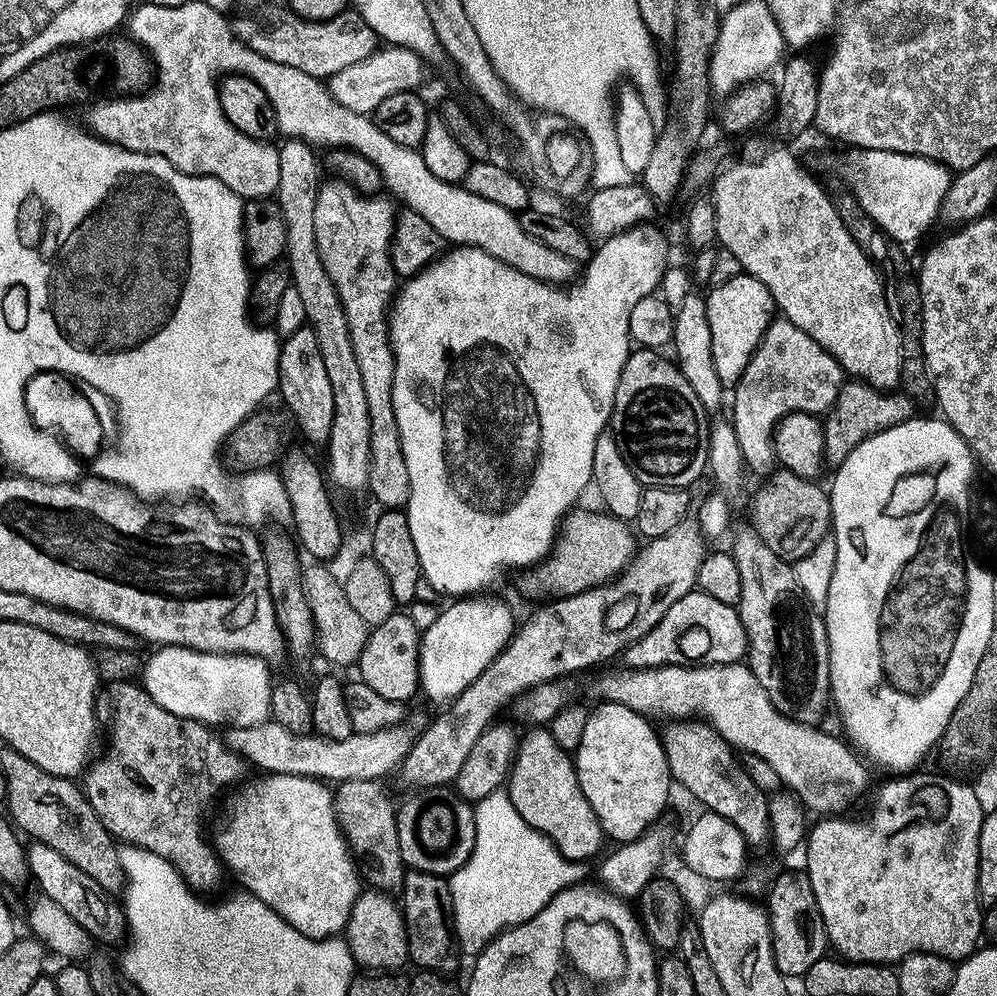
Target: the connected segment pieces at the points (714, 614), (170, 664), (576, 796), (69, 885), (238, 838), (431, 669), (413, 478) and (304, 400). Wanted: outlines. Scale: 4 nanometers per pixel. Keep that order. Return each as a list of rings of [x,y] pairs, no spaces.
[[[693,590],[670,606],[666,614],[663,614],[662,620],[649,633],[624,649],[622,660],[628,663],[625,665],[629,669],[639,670],[641,668],[663,668],[665,664],[685,666],[696,666],[701,662],[704,664],[738,664],[747,657],[747,654],[748,635],[739,611],[726,602],[718,602],[718,598],[710,598],[710,594]]]
[[[160,646],[149,660],[142,664],[142,686],[158,706],[170,710],[170,714],[185,716],[198,720],[202,724],[217,726],[254,726],[262,724],[270,716],[270,694],[274,676],[268,673],[269,661],[260,660],[257,656],[242,656],[229,654],[220,656],[217,652],[199,652],[193,648],[177,648],[175,646]]]
[[[536,726],[519,737],[516,746],[516,757],[512,759],[512,771],[508,773],[506,791],[510,802],[514,802],[514,810],[526,818],[526,822],[546,837],[557,850],[568,860],[588,862],[588,859],[606,844],[606,837],[590,802],[586,802],[586,794],[582,794],[582,786],[578,782],[578,774],[573,757],[562,750],[554,742],[551,731],[544,726]]]
[[[33,841],[27,847],[29,875],[38,882],[39,891],[57,902],[72,919],[78,922],[95,941],[106,940],[108,942],[118,942],[127,933],[127,923],[125,913],[121,910],[108,908],[107,900],[89,875],[79,870],[73,863],[67,862],[62,854],[48,844]]]
[[[273,772],[259,778],[261,780],[253,784],[245,783],[231,793],[228,820],[221,822],[216,840],[214,836],[214,847],[220,863],[231,875],[233,872],[240,879],[239,887],[243,891],[257,896],[306,938],[326,940],[339,937],[347,929],[350,910],[362,891],[362,877],[348,850],[340,823],[336,821],[333,789],[311,776]]]
[[[467,596],[455,599],[419,637],[419,687],[432,700],[450,702],[472,684],[512,640],[516,621],[508,605],[487,596]]]
[[[456,246],[445,251],[424,269],[417,272],[415,276],[407,277],[399,285],[390,305],[388,318],[388,339],[392,341],[392,353],[394,354],[392,401],[394,402],[394,418],[398,426],[402,454],[406,458],[406,470],[410,470],[410,498],[406,505],[408,529],[410,530],[410,538],[414,540],[414,550],[418,552],[418,562],[423,579],[432,587],[433,593],[438,594],[441,588],[474,588],[480,594],[503,574],[504,568],[524,568],[527,564],[536,566],[548,555],[549,549],[557,537],[561,520],[567,515],[569,509],[579,501],[576,499],[583,494],[584,487],[589,487],[593,483],[592,463],[594,462],[595,442],[612,419],[612,407],[614,406],[614,394],[618,386],[618,378],[622,374],[622,366],[628,361],[630,351],[629,334],[624,331],[624,304],[628,304],[628,300],[624,300],[624,296],[616,296],[616,292],[608,292],[608,288],[600,288],[600,284],[584,284],[584,288],[573,288],[570,283],[567,286],[553,286],[506,266],[506,262],[502,262],[482,250],[463,246]]]
[[[305,326],[283,337],[278,374],[278,396],[284,399],[285,406],[292,411],[301,434],[312,444],[327,445],[330,426],[334,422],[334,394],[330,391],[330,378],[326,375],[322,350],[318,350],[318,338],[314,338],[312,328]]]

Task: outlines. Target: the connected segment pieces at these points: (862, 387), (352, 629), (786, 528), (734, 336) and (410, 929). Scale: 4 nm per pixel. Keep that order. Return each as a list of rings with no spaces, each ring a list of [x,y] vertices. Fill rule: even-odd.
[[[849,379],[841,384],[840,393],[831,408],[823,417],[824,425],[824,458],[829,465],[839,466],[867,436],[878,434],[882,430],[890,430],[902,422],[913,419],[917,415],[917,401],[905,396],[900,390],[881,390],[872,388],[862,380]]]
[[[312,562],[303,569],[305,601],[309,603],[310,614],[315,624],[315,637],[319,655],[324,655],[332,664],[355,665],[366,646],[370,625],[362,622],[346,598],[343,583],[320,562]]]
[[[775,469],[758,490],[748,516],[750,524],[776,524],[776,540],[792,540],[792,548],[780,548],[777,556],[795,563],[802,559],[823,536],[829,535],[832,521],[831,495],[813,479],[802,478],[793,471]]]
[[[741,274],[715,285],[706,296],[704,309],[710,324],[710,342],[714,354],[714,370],[726,386],[734,386],[746,370],[750,358],[756,353],[764,331],[774,316],[774,301],[770,290],[758,278]]]
[[[408,870],[404,873],[400,894],[398,900],[404,914],[409,961],[413,965],[416,963],[415,967],[425,972],[452,974],[460,964],[462,953],[456,938],[451,883],[438,874]]]

